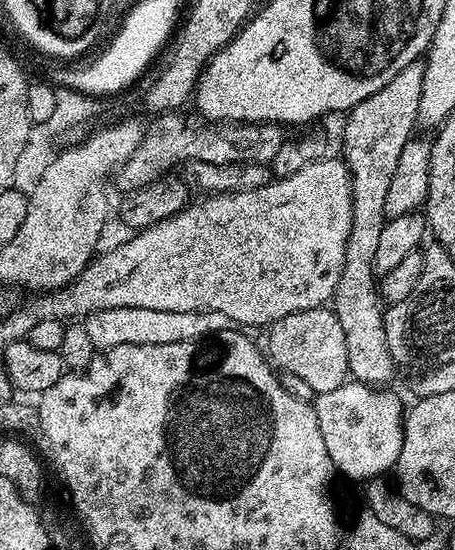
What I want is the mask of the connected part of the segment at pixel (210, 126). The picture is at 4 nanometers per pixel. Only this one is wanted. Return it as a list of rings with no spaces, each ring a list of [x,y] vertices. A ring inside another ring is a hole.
[[[165,113],[153,118],[147,124],[144,139],[140,142],[140,147],[131,155],[120,168],[118,183],[124,191],[134,191],[139,187],[144,187],[148,183],[154,182],[163,176],[174,163],[183,165],[193,159],[203,163],[262,163],[271,164],[272,159],[278,153],[278,149],[286,141],[285,128],[278,123],[214,123],[196,117],[196,120],[187,119],[184,113]]]

